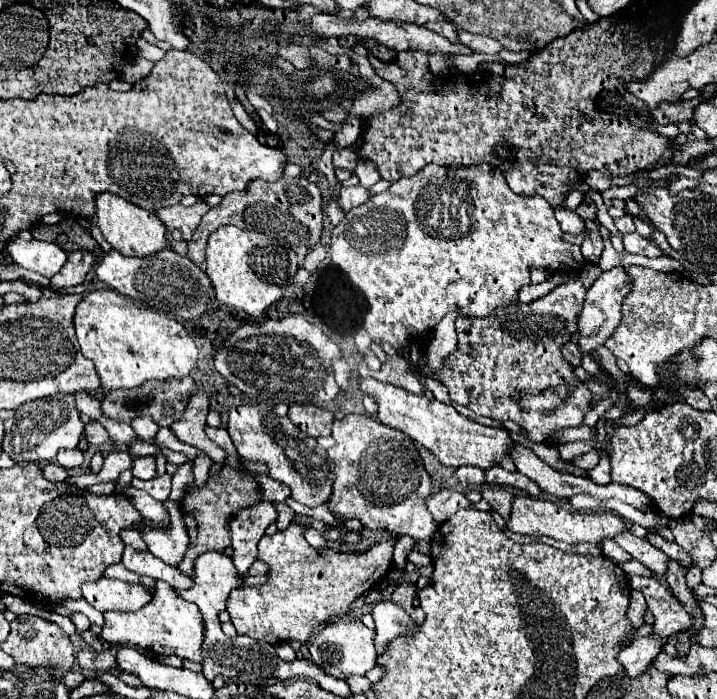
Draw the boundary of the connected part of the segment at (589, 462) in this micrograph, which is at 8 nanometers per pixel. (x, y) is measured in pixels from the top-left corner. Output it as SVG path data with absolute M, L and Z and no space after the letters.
M593 449L587 454L577 457L574 460L570 461L570 463L580 467L583 470L590 470L594 468L600 460L600 455L597 452L597 449Z

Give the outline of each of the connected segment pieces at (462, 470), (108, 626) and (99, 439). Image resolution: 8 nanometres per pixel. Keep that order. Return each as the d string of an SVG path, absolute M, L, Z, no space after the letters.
M460 466L454 472L456 482L466 484L466 486L474 486L474 484L482 484L484 482L484 470L476 468L476 466Z
M157 580L154 598L150 604L142 606L136 612L104 612L104 626L102 626L102 640L108 644L136 644L140 648L148 648L156 654L176 654L184 660L200 662L200 644L204 638L204 624L200 618L200 610L182 600L174 588L170 588L164 581Z
M92 420L92 422L88 422L88 424L84 426L84 436L86 436L86 440L88 440L90 444L96 444L96 446L100 446L102 442L108 440L108 432L106 432L104 426L102 426L100 422L96 422L96 420Z

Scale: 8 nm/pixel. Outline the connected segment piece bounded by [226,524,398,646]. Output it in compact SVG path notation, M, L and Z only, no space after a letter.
M290 524L286 530L276 532L274 536L262 536L262 540L258 542L258 560L262 560L264 564L268 564L268 582L262 586L246 586L246 588L238 588L230 594L228 598L228 614L230 620L236 628L238 634L256 638L256 640L264 640L268 644L280 644L280 642L290 642L296 640L300 644L306 644L312 630L328 624L330 620L334 620L336 616L346 616L350 604L358 598L368 594L374 586L378 586L386 574L394 568L394 560L392 560L392 550L394 550L394 540L398 538L396 534L390 534L390 540L382 540L374 546L370 546L366 552L336 552L332 548L324 548L324 554L320 554L320 550L314 550L314 546L308 546L308 542L302 536L302 526Z

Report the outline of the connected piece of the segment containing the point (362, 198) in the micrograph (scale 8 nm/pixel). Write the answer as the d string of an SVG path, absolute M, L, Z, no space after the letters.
M360 184L348 186L348 188L342 188L342 190L340 190L340 206L342 206L346 212L348 212L350 208L354 208L354 206L364 204L368 198L370 198L370 190L364 188L364 186L360 186Z

